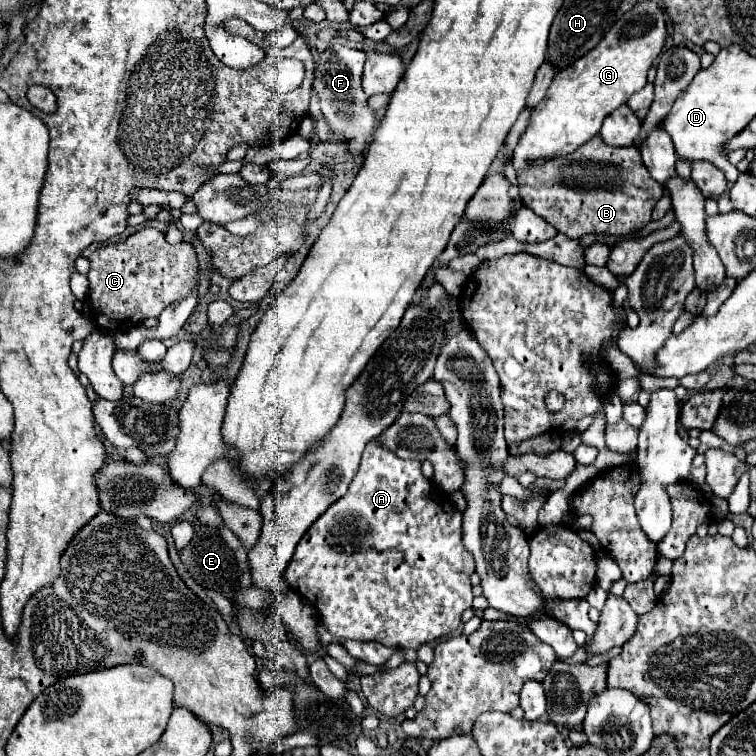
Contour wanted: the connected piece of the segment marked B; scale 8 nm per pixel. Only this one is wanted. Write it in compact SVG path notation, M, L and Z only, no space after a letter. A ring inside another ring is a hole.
M593 136L593 140L579 146L573 154L553 158L543 162L541 166L527 166L525 170L517 170L517 182L521 188L521 202L531 208L537 216L545 218L559 232L581 238L585 234L627 234L651 220L651 210L655 202L663 194L663 186L659 186L643 166L641 154L633 146L629 148L611 148L601 136Z

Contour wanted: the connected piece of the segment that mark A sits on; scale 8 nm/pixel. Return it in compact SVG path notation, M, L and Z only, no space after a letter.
M371 440L363 452L359 472L351 480L351 486L343 498L339 498L329 510L313 522L313 526L303 534L301 542L297 544L297 550L293 552L293 558L289 560L289 566L285 568L285 580L299 590L299 594L309 600L309 604L317 610L319 622L333 634L345 640L359 640L359 642L379 642L383 646L391 648L419 648L423 644L431 644L437 638L443 638L451 634L461 624L461 614L471 608L473 592L471 592L471 574L475 572L473 556L465 550L461 542L461 512L455 508L453 502L443 502L439 490L431 486L431 482L421 474L421 462L407 462L397 458L393 452L379 446L377 440Z

